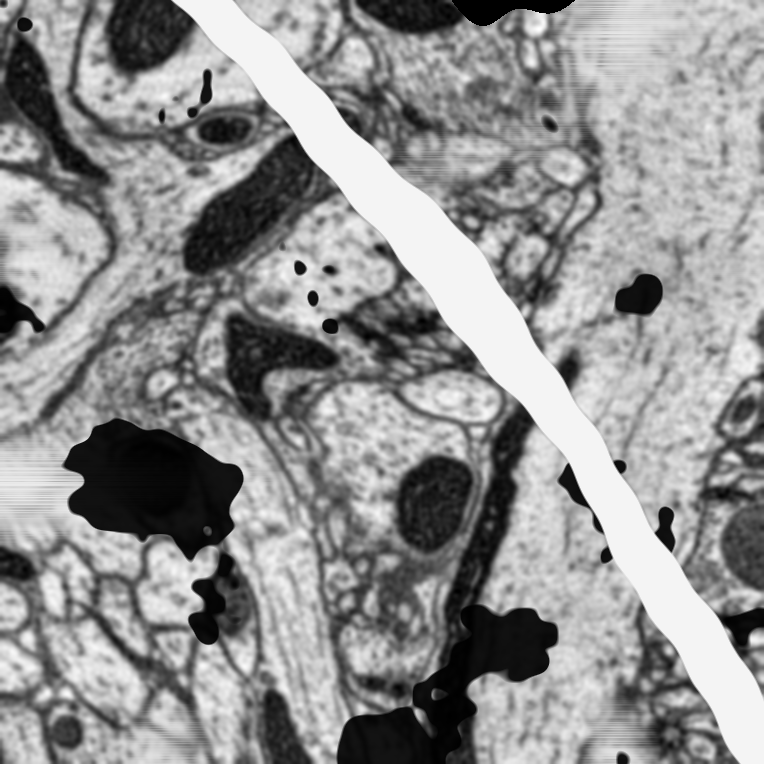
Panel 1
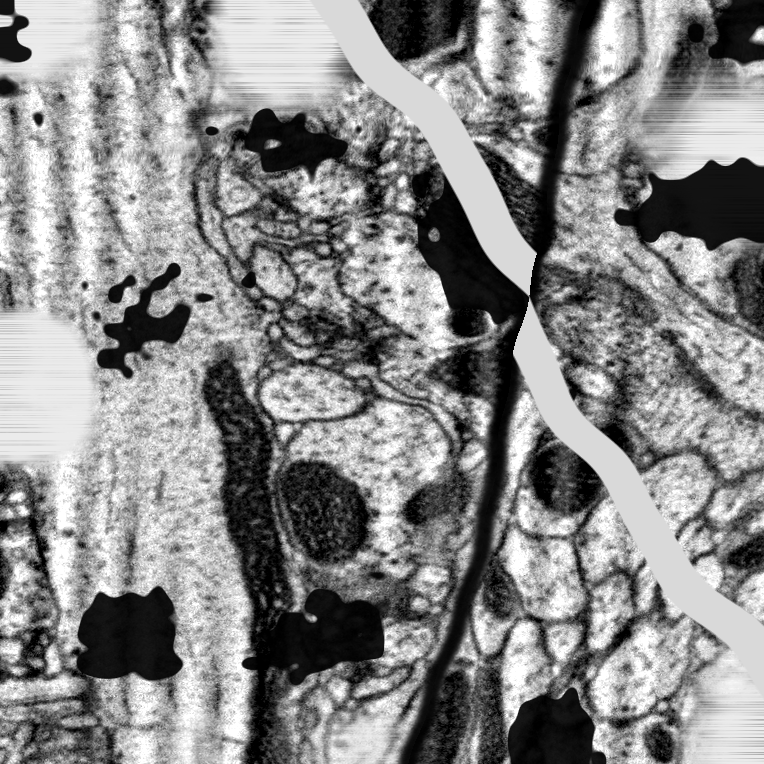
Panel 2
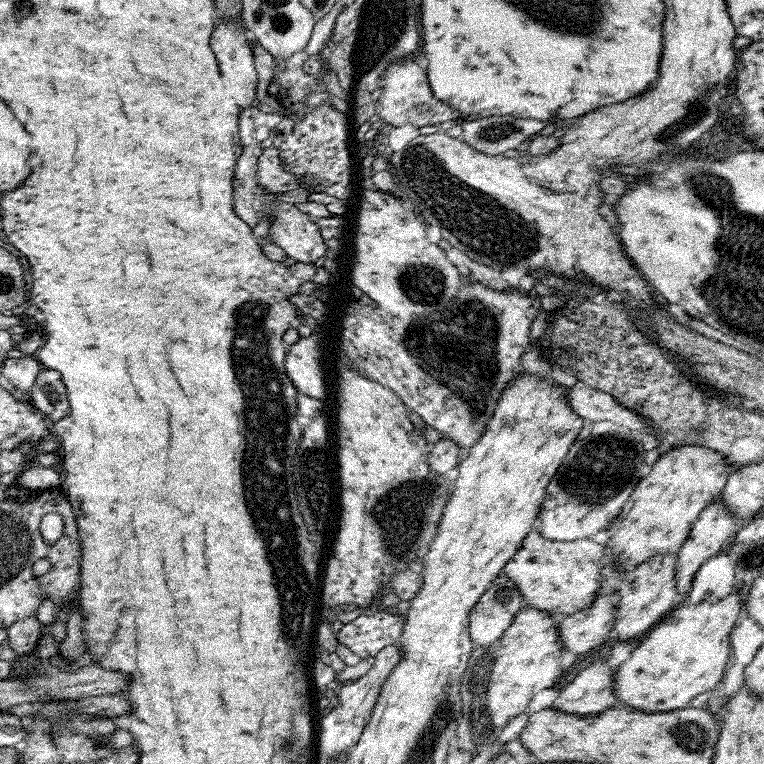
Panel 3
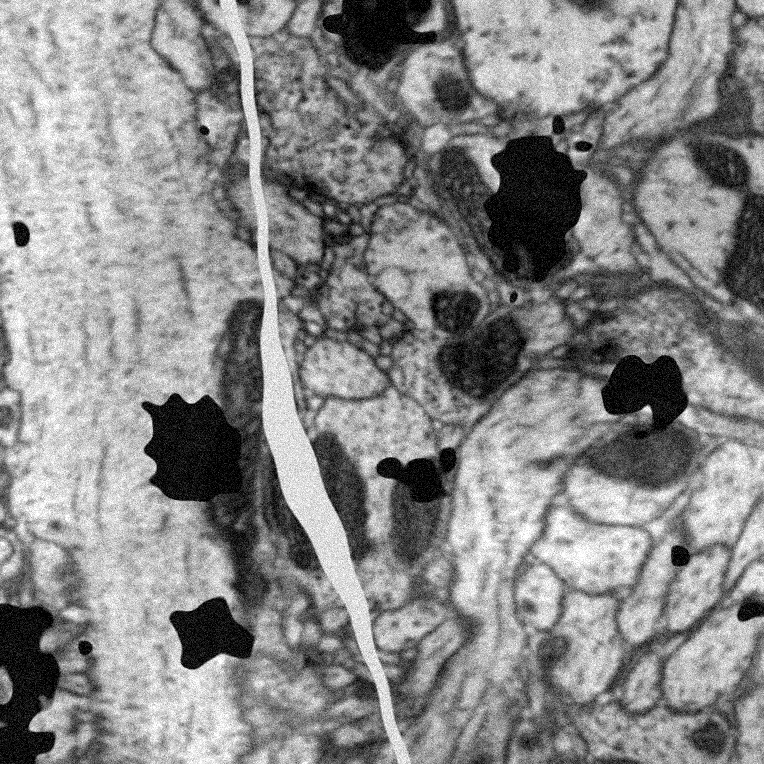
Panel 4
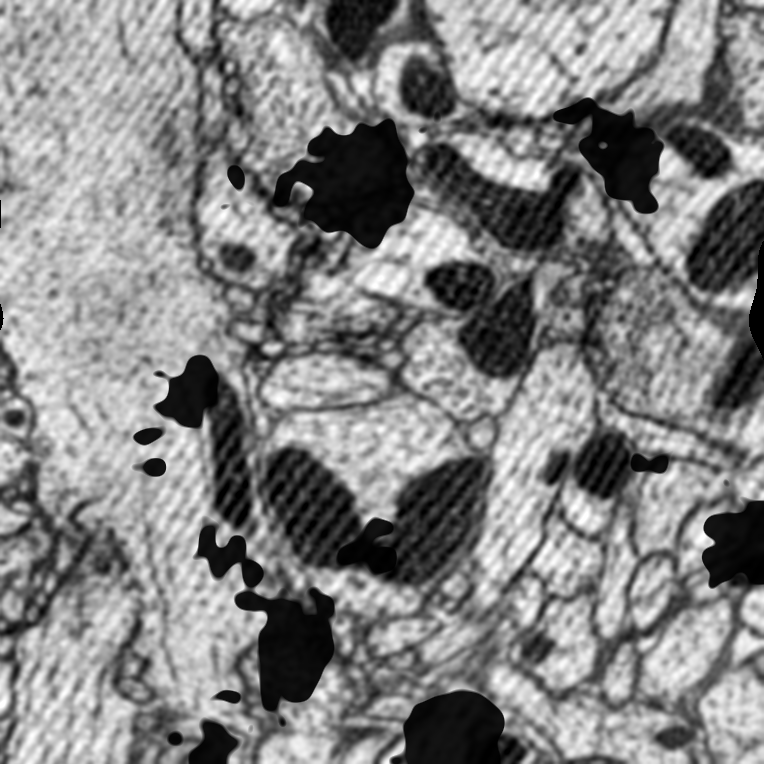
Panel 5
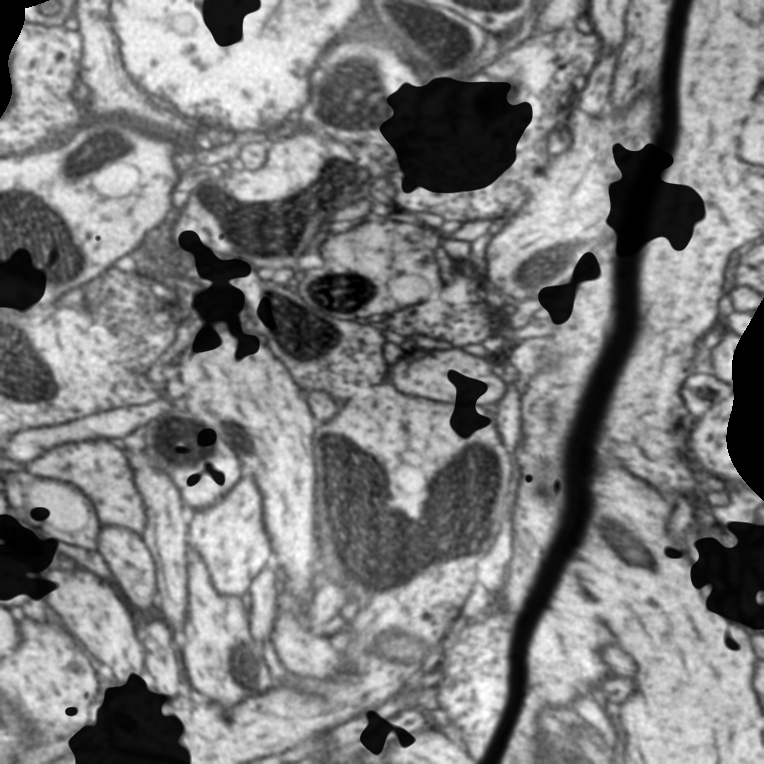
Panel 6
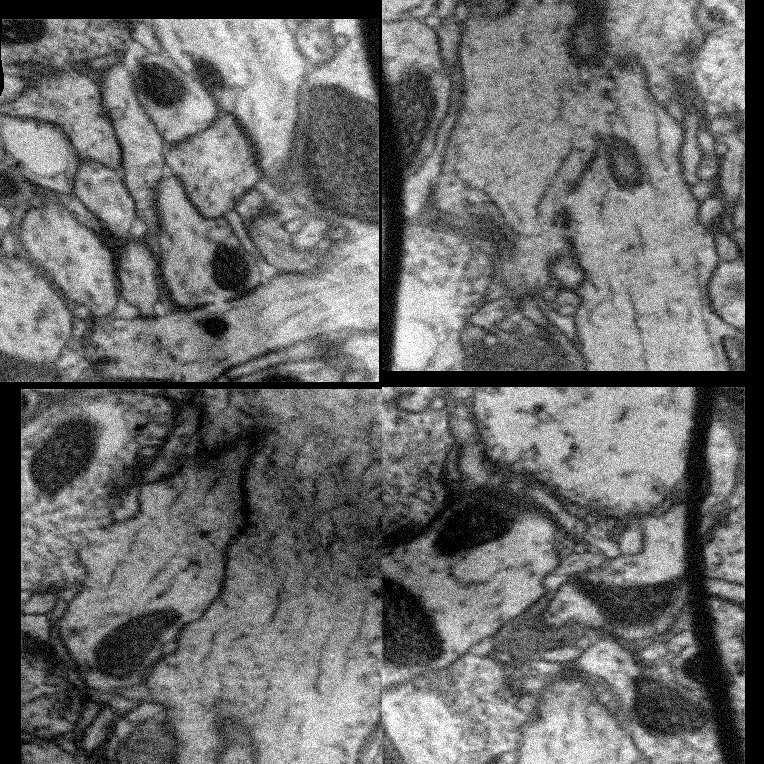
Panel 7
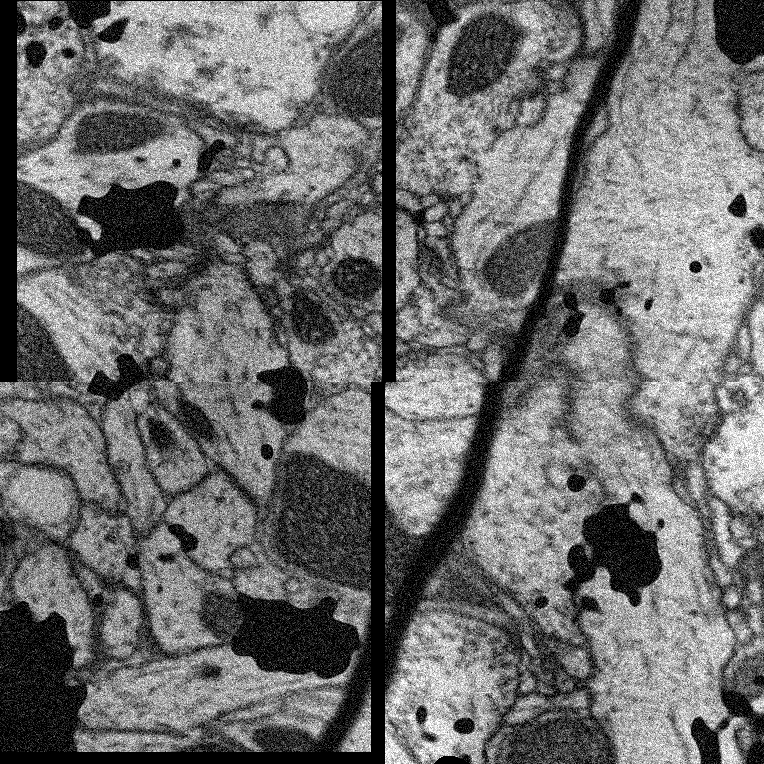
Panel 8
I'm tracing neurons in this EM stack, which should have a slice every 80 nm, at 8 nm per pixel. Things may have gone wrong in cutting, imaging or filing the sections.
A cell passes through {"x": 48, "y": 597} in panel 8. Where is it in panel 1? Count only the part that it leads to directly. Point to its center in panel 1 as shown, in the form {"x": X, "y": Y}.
{"x": 85, "y": 656}

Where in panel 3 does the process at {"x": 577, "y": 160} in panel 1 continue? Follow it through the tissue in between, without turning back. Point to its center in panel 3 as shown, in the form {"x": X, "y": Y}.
{"x": 275, "y": 180}

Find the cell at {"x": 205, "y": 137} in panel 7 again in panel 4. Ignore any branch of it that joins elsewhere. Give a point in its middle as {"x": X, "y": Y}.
{"x": 597, "y": 559}

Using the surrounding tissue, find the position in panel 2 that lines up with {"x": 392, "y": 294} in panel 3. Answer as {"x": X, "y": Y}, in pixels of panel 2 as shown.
{"x": 434, "y": 329}

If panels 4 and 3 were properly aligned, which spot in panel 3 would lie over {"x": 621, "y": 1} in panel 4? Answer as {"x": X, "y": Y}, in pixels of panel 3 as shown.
{"x": 598, "y": 17}

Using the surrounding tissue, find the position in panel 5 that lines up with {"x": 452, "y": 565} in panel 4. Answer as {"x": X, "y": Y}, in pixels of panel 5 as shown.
{"x": 461, "y": 575}

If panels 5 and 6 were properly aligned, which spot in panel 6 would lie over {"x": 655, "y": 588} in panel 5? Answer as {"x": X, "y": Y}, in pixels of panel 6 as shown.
{"x": 128, "y": 571}

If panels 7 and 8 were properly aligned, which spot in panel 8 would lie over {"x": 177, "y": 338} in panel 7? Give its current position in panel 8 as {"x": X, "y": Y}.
{"x": 162, "y": 688}

